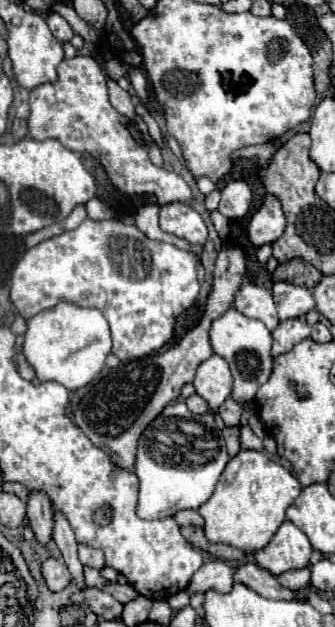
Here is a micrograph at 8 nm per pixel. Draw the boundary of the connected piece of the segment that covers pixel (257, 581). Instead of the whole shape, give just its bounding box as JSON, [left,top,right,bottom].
[234,564,294,600]

